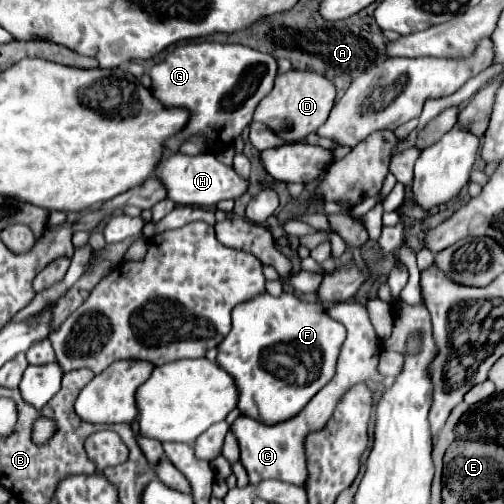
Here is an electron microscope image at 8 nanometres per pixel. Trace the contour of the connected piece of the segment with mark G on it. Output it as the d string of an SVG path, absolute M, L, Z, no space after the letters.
M203 41L203 43L187 43L187 45L175 47L175 51L171 51L161 63L157 63L149 69L149 75L151 75L151 91L163 105L187 107L191 111L191 121L187 123L183 133L179 133L179 137L171 137L167 141L167 147L171 151L177 151L181 141L185 141L187 137L205 135L211 143L209 151L217 153L233 143L233 139L243 131L243 127L251 123L251 117L253 117L259 101L267 93L271 93L273 79L277 75L277 63L271 55L259 53L245 45L223 45L223 43Z

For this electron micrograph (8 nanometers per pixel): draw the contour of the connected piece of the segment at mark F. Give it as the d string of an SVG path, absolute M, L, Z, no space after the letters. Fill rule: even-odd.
M263 291L233 309L233 329L219 345L217 365L235 377L239 411L265 425L277 425L295 417L331 381L343 341L343 325L329 317L321 301L303 301L289 291L279 297Z

